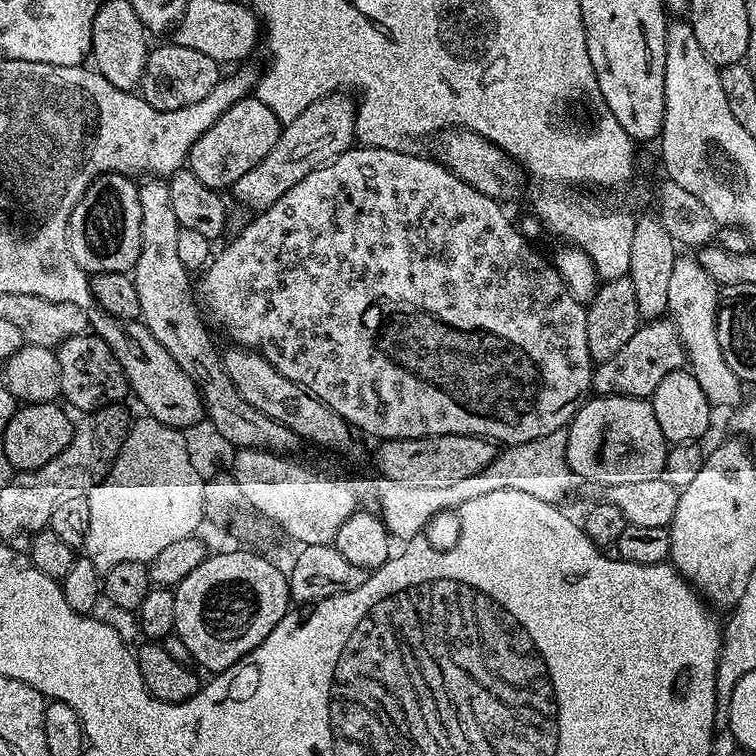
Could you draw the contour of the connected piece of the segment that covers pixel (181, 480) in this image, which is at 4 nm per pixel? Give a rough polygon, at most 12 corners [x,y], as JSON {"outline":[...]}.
{"outline":[[141,415],[88,491],[86,559],[150,562],[205,523],[184,433]]}

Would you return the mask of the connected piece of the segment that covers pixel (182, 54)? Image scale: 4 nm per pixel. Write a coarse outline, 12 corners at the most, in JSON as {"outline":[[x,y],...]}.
{"outline":[[198,50],[149,51],[138,88],[158,110],[214,90],[222,68]]}

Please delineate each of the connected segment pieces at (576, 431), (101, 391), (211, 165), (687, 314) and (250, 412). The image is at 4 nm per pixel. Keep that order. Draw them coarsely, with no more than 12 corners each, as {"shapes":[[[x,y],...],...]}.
{"shapes":[[[597,396],[566,429],[573,477],[646,482],[669,445],[647,399]],[[101,336],[55,349],[60,396],[87,414],[129,395]],[[255,95],[194,142],[187,167],[231,189],[274,150],[282,121]],[[677,255],[667,315],[713,404],[741,403],[718,342],[720,288]],[[160,178],[139,185],[140,320],[237,449],[295,453],[301,437],[250,406],[224,369],[178,259]]]}

